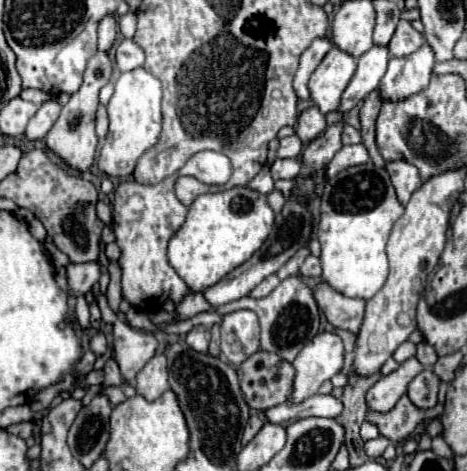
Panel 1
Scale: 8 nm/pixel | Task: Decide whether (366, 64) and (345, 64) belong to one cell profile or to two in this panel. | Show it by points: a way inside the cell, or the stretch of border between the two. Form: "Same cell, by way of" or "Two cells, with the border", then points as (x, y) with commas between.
Two cells, with the border (336, 113), (343, 91), (345, 91), (357, 70), (357, 58)

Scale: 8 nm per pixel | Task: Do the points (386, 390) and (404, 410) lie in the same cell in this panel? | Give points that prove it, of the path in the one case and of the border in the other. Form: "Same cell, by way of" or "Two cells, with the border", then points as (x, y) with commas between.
Two cells, with the border (368, 412), (389, 413), (397, 404), (397, 401), (406, 394)

